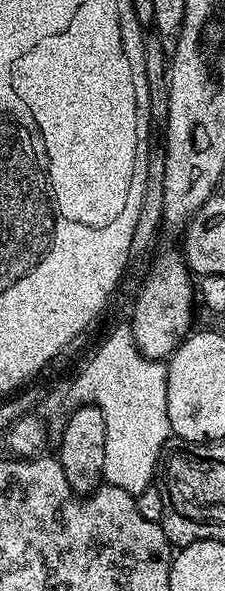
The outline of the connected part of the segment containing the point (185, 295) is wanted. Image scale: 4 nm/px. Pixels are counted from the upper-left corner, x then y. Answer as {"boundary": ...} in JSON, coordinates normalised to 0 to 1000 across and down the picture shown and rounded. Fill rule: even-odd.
{"boundary":[[[778,421],[698,431],[600,504],[573,540],[582,567],[622,596],[653,606],[711,609],[782,597],[804,574],[853,557],[849,523],[862,518],[876,518],[876,484],[809,428]]]}

